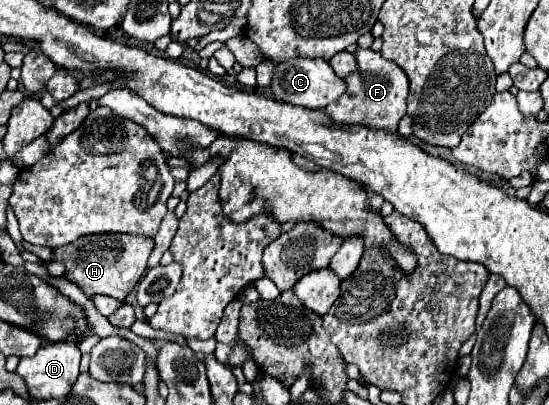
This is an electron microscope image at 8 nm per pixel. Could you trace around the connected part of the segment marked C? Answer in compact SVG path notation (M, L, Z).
M300 57L300 59L288 59L276 65L276 73L270 89L274 97L284 103L300 105L306 109L326 109L330 103L340 99L340 95L346 91L346 81L332 71L328 61Z

